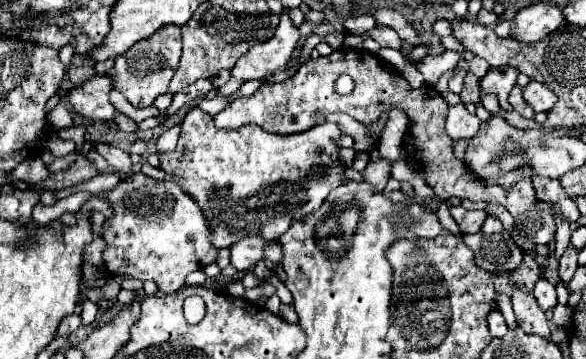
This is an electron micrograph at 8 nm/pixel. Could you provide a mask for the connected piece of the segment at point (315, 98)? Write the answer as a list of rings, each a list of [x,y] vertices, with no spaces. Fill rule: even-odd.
[[[342,47],[332,51],[328,57],[320,57],[316,61],[308,59],[288,81],[274,85],[264,83],[254,95],[234,99],[222,113],[214,117],[214,121],[216,127],[222,129],[236,129],[246,123],[256,123],[268,133],[292,135],[312,129],[312,117],[320,119],[326,117],[328,113],[348,113],[356,121],[364,125],[372,125],[382,117],[382,113],[390,109],[400,109],[406,113],[408,133],[404,135],[402,145],[406,151],[412,151],[412,145],[416,147],[416,153],[406,153],[406,155],[414,165],[422,167],[422,171],[426,173],[426,183],[434,189],[434,193],[440,199],[448,201],[452,197],[458,197],[470,201],[486,201],[486,203],[496,201],[504,205],[516,221],[520,221],[520,215],[528,213],[534,207],[536,191],[530,179],[524,179],[522,183],[504,189],[504,187],[494,187],[492,181],[480,181],[468,177],[464,163],[452,155],[452,139],[448,139],[444,131],[448,105],[442,99],[442,95],[428,83],[424,83],[420,89],[412,89],[410,83],[396,69],[392,69],[392,65],[388,63],[384,65],[376,55],[372,55],[366,49]],[[342,73],[352,75],[354,79],[354,89],[350,95],[338,95],[334,91],[334,83]]]

